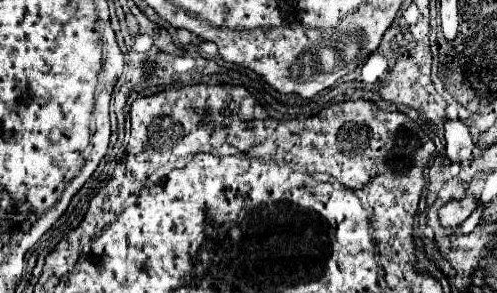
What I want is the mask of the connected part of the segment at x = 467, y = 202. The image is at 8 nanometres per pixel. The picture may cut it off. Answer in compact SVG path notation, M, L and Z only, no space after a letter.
M467 195L463 199L457 199L457 201L449 201L445 203L441 209L439 209L439 221L443 227L457 227L461 225L475 209L477 205L477 199Z

